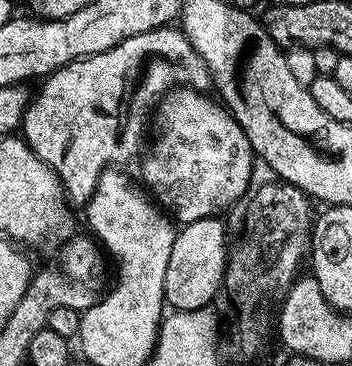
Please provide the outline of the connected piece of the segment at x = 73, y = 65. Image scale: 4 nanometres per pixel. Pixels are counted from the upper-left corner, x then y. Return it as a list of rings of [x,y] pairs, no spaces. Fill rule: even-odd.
[[[174,25],[152,29],[148,33],[140,33],[140,37],[128,37],[104,53],[72,61],[59,71],[45,76],[38,95],[36,91],[26,106],[20,135],[36,153],[36,157],[40,157],[40,161],[44,161],[58,174],[67,200],[74,205],[85,205],[98,188],[100,177],[111,165],[126,165],[122,163],[139,158],[147,142],[146,126],[149,123],[151,126],[152,112],[162,102],[162,96],[167,91],[182,86],[206,89],[211,83],[206,62],[196,53],[183,31]]]

